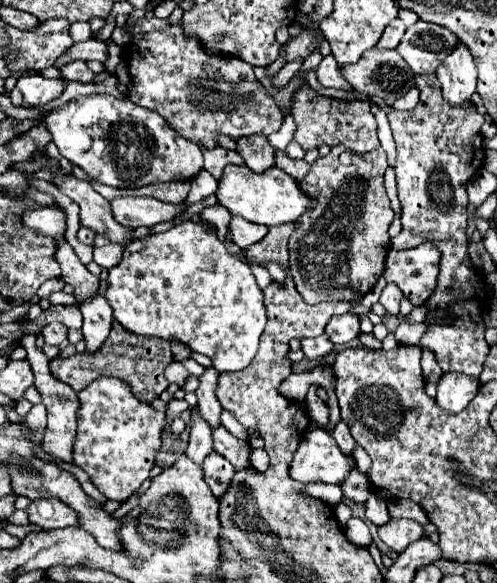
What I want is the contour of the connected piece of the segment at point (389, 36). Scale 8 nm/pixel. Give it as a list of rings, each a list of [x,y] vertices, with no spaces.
[[[396,17],[394,21],[390,21],[390,23],[386,25],[384,35],[380,37],[380,41],[378,41],[376,47],[378,47],[378,49],[394,49],[394,47],[400,43],[404,31],[406,31],[406,25]]]

